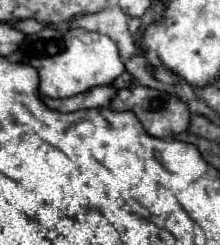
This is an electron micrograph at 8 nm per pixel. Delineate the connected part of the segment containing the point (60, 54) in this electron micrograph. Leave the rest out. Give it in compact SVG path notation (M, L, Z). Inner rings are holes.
M46 27L40 33L24 39L16 59L38 69L40 93L46 97L72 97L92 87L112 83L126 71L116 43L102 33L90 33L84 29L58 31L54 27Z

